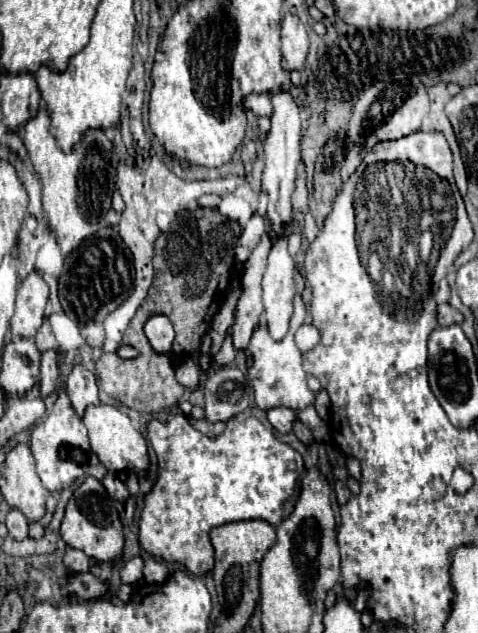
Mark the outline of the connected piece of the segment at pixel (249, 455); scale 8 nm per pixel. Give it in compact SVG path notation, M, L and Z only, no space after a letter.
M178 413L168 423L152 421L148 425L150 443L158 455L158 481L146 495L144 511L140 517L140 545L152 557L162 561L176 561L184 565L192 575L206 575L214 567L214 547L210 543L210 529L246 519L262 519L272 525L282 521L282 505L292 497L296 481L304 471L302 455L290 445L278 441L274 431L264 427L260 419L232 417L220 437L210 439L196 431L188 417Z

